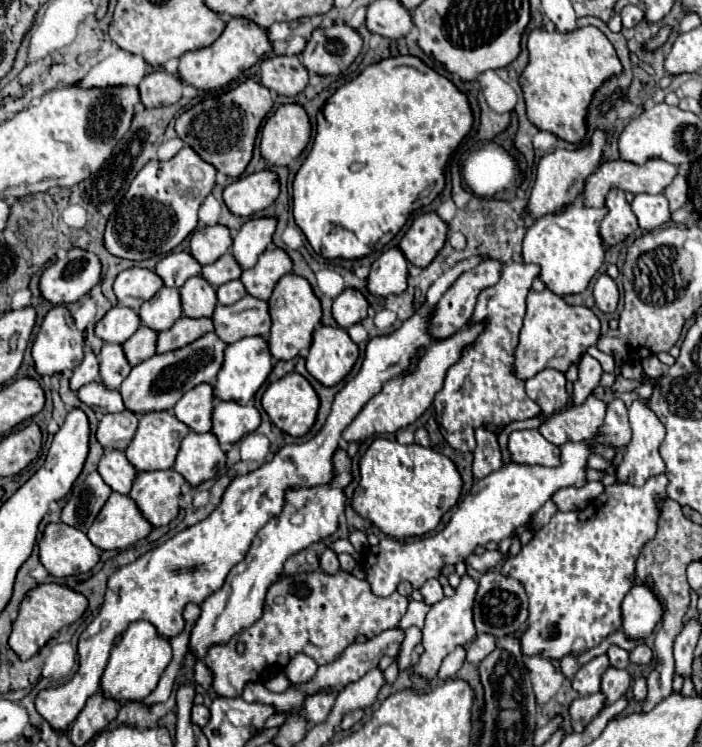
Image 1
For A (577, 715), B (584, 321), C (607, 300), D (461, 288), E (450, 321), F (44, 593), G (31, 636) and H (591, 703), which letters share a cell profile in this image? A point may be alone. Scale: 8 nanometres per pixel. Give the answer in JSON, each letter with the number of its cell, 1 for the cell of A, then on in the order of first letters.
{"A":1,"B":2,"C":3,"D":4,"E":4,"F":5,"G":5,"H":1}

